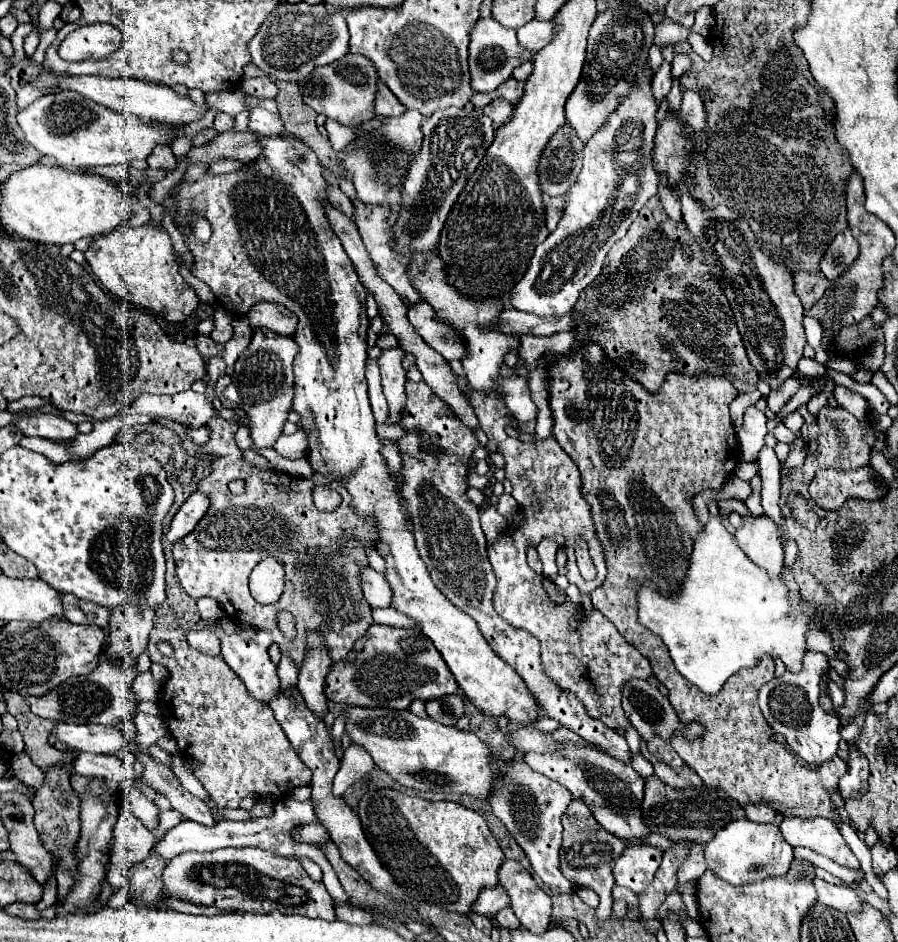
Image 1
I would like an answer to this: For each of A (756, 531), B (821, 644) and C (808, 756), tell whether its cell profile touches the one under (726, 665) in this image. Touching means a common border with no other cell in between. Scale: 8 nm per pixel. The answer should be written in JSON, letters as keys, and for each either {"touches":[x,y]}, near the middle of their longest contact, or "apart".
{"A":{"touches":[752,560]},"B":{"touches":[805,639]},"C":{"touches":[801,663]}}

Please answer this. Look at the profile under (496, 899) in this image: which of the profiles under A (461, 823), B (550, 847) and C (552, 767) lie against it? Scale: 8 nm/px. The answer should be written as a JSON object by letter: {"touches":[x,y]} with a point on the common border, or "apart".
{"A":{"touches":[479,895]},"B":"apart","C":"apart"}

